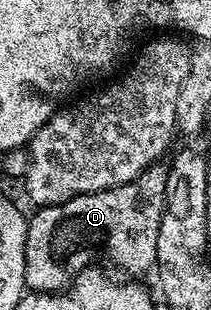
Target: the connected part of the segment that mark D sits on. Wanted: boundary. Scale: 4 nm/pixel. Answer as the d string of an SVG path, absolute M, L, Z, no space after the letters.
M154 163L148 165L142 173L139 174L133 181L128 181L122 185L116 185L110 189L104 189L98 193L84 193L75 199L67 199L58 205L43 205L36 210L37 214L34 217L28 218L29 226L27 227L27 243L25 244L25 283L26 286L34 293L56 293L64 291L73 283L73 278L78 273L84 273L96 261L110 261L113 265L118 265L121 269L126 269L126 274L137 275L133 273L145 273L154 268L157 263L157 244L159 243L159 223L163 219L163 207L167 199L167 175L169 174L169 166L165 163Z

